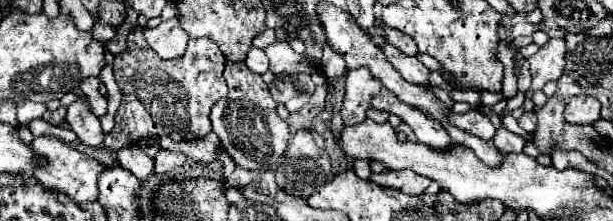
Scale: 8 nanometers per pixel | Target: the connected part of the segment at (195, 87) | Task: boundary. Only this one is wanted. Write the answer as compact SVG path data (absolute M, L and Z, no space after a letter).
M135 26L127 36L125 52L113 60L115 82L123 94L115 114L115 128L105 134L105 146L119 150L145 136L171 136L173 140L203 138L211 132L209 108L227 94L223 78L225 56L211 38L189 40L187 54L179 60L163 60L143 42L143 28Z

